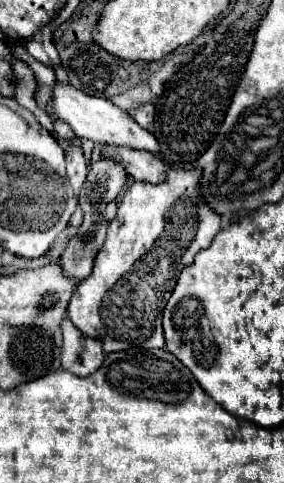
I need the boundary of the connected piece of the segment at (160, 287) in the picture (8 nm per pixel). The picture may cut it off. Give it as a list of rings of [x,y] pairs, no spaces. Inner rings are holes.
[[[170,167],[166,171],[164,181],[148,183],[136,181],[132,183],[120,205],[118,215],[110,221],[108,237],[102,249],[96,255],[92,275],[82,281],[68,305],[68,317],[72,323],[86,333],[88,337],[100,337],[104,341],[104,351],[124,351],[130,347],[156,349],[164,347],[164,331],[162,331],[162,309],[168,303],[168,297],[178,281],[180,271],[194,261],[194,255],[208,247],[214,235],[220,231],[220,215],[202,199],[200,185],[202,169],[176,169]]]

